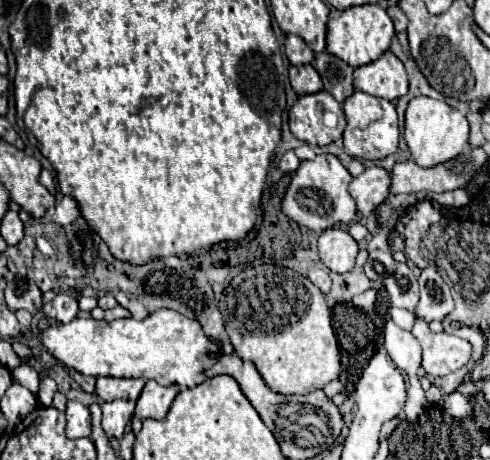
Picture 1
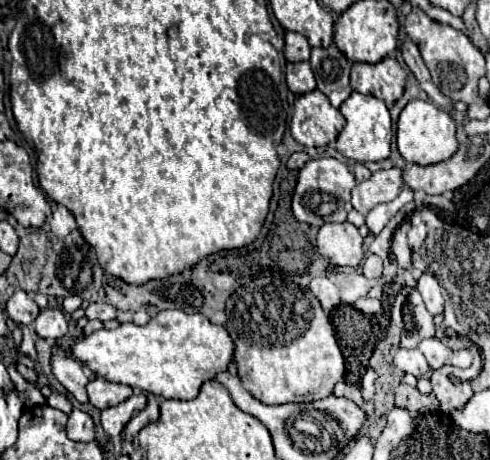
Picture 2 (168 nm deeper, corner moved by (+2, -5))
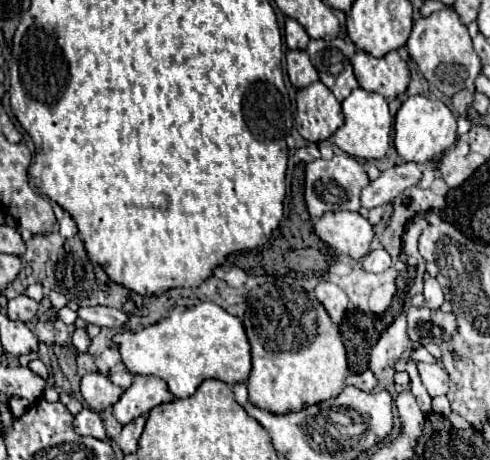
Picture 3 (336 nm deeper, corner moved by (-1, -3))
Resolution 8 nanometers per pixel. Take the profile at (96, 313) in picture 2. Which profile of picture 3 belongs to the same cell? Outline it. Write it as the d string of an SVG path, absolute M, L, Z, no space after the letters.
M94 305L94 307L80 307L78 309L78 317L84 319L86 323L96 323L100 327L112 327L112 329L120 329L128 315L122 313L120 309L114 307L104 307L104 305Z

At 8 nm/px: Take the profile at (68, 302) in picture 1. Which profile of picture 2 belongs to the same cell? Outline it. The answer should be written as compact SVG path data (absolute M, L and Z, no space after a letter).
M45 309L35 319L35 331L47 341L55 341L67 333L67 315L61 309Z

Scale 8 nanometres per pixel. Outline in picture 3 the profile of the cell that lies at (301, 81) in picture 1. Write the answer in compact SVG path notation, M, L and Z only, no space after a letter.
M288 51L286 53L286 71L288 71L290 83L296 89L308 87L318 81L318 71L310 63L310 57L306 51Z

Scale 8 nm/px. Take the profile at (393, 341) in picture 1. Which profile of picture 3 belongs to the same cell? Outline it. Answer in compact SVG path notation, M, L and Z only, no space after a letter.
M416 363L422 383L426 385L430 397L446 395L448 393L448 373L442 369L440 363Z

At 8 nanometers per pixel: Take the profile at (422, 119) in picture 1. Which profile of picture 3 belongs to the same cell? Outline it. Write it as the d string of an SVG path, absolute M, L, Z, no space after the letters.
M412 95L398 109L394 131L396 131L394 145L398 155L404 161L426 163L438 159L446 149L450 149L456 143L456 117L442 101L426 99L422 95Z

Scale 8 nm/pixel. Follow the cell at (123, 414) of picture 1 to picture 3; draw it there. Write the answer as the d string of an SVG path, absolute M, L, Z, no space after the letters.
M140 377L134 379L134 383L122 393L118 403L112 407L112 413L118 419L118 423L126 425L138 415L150 413L152 407L168 403L172 399L172 393L168 391L168 387L164 387L164 383L160 383L160 379Z

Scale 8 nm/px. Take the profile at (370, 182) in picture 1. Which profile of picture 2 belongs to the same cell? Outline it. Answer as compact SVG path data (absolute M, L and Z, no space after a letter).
M391 167L387 171L377 171L371 175L371 179L355 185L355 189L351 191L351 197L353 197L351 203L359 213L367 215L375 205L393 201L403 189L403 185L405 183L403 183L401 169Z

